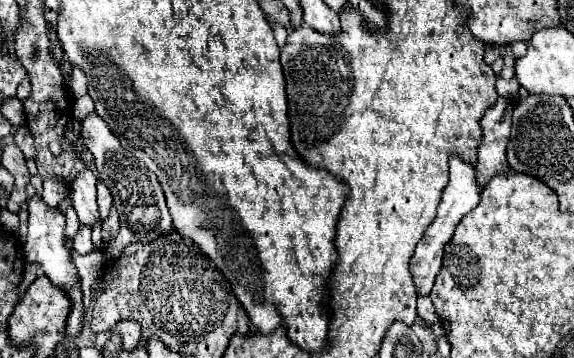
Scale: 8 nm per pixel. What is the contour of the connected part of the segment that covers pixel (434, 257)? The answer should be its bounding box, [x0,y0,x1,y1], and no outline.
[409,156,481,296]

